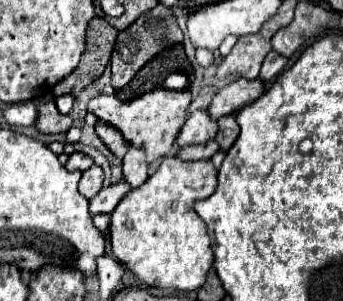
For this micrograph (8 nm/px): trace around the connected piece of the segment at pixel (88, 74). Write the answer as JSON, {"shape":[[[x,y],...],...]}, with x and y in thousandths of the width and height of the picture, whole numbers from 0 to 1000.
{"shape":[[[277,56],[254,96],[254,163],[236,189],[236,209],[201,256],[190,256],[184,269],[172,269],[155,289],[160,322],[190,316],[190,309],[224,322],[254,282],[265,282],[277,262],[289,262],[294,216],[306,236],[318,189],[329,176],[335,130],[341,130],[341,96],[324,90],[306,63]]]}

